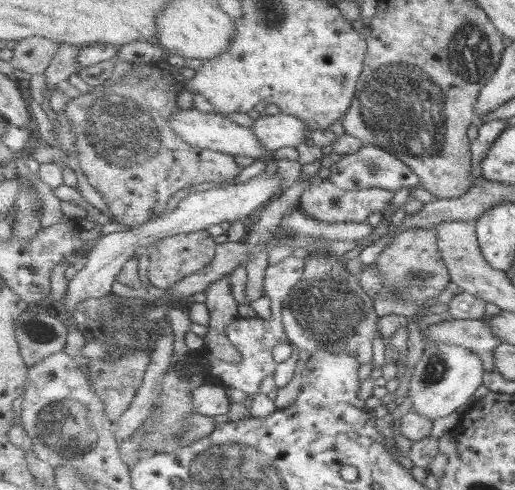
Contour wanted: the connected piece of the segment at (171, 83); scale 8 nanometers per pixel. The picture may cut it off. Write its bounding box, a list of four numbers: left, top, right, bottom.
[64,59,241,229]

